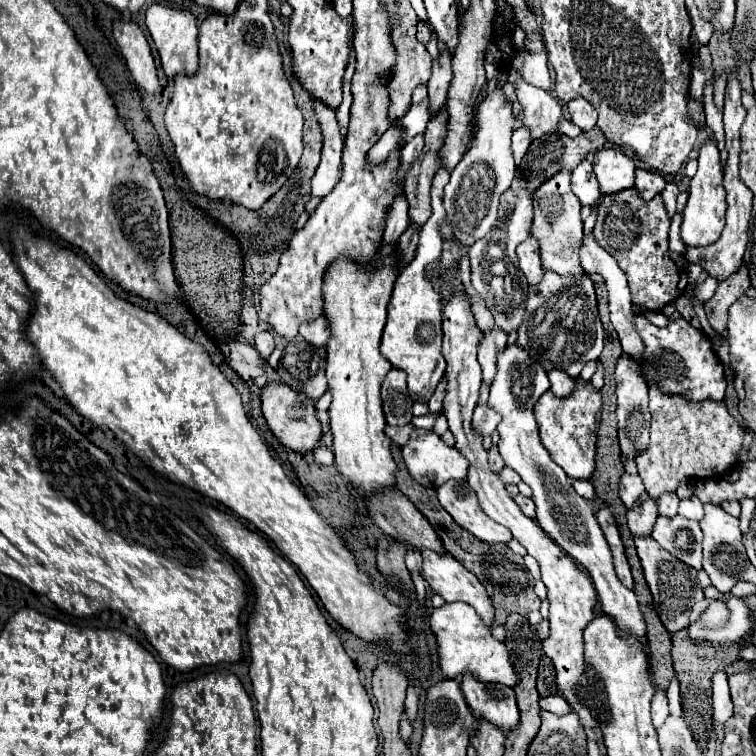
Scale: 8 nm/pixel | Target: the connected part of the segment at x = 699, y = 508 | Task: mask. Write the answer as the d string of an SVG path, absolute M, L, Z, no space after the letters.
M692 495L692 497L680 501L680 509L678 509L678 513L684 515L684 517L688 517L688 519L696 519L696 521L700 521L700 519L704 517L704 505L702 505L702 501L700 501L698 497Z

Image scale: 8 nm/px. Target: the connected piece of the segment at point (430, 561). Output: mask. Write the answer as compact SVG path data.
M422 549L422 577L430 583L434 593L444 599L458 599L476 609L486 625L492 625L494 607L490 597L478 577L468 571L460 561L456 561L450 553L438 555L436 551Z

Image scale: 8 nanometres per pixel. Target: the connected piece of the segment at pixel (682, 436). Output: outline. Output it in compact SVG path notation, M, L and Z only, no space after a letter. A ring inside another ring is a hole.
M650 385L650 447L636 459L638 473L650 497L676 491L684 479L722 477L736 465L736 451L742 447L744 429L728 413L722 401L690 401L680 395L660 391Z

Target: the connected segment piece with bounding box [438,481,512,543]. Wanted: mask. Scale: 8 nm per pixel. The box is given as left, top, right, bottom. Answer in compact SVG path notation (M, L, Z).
M446 481L440 485L438 501L462 529L470 531L480 541L508 543L512 539L512 533L504 525L492 521L478 507L478 497L466 481Z

